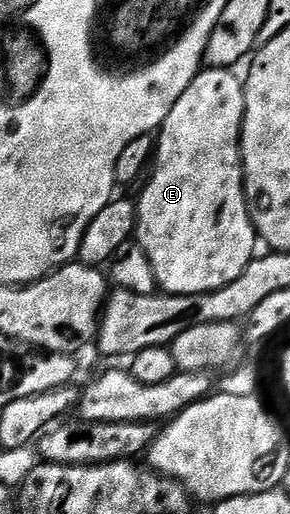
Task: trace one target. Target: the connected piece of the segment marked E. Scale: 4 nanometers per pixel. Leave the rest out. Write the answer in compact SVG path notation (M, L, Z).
M232 69L201 71L194 83L186 87L182 99L174 103L154 141L152 178L150 173L136 201L134 240L146 251L146 259L150 259L150 267L154 267L156 284L164 293L198 295L218 291L226 287L226 283L234 283L257 252L258 234L244 198L244 161L240 157L244 82L234 74Z

